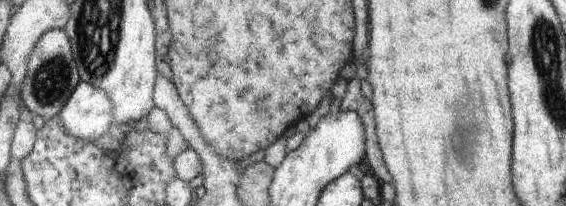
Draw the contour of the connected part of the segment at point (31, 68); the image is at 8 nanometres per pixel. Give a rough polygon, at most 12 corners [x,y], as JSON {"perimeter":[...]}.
{"perimeter":[[66,31],[32,49],[21,97],[26,112],[58,115],[79,81]]}

